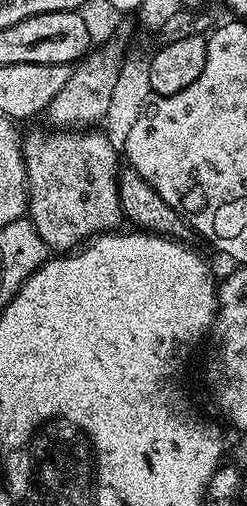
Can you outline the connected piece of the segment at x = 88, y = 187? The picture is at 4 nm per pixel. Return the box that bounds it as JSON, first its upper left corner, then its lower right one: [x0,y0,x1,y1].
[23,131,123,251]

